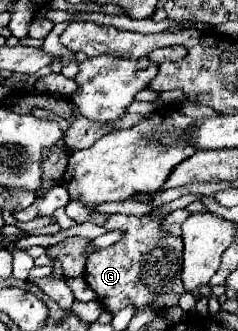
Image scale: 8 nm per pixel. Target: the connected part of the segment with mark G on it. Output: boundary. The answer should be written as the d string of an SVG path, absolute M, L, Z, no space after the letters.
M112 214L106 222L106 230L120 230L122 238L98 252L92 252L88 256L86 262L86 282L90 284L90 288L98 294L98 300L110 310L110 312L118 312L120 308L134 304L138 310L144 306L154 304L156 308L170 308L178 304L178 296L184 292L182 288L182 280L180 280L180 272L182 272L182 240L178 236L168 236L168 232L162 230L162 222L164 222L166 214L162 216L124 216L124 214Z

